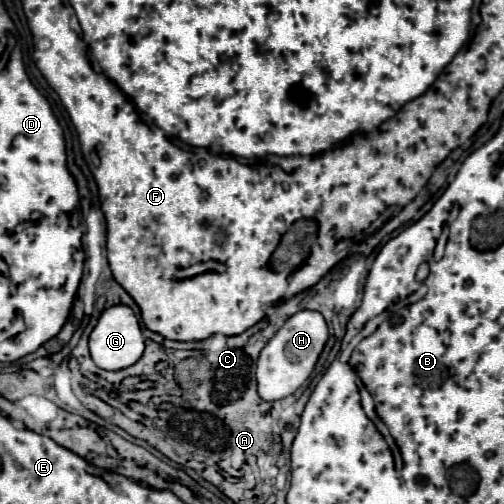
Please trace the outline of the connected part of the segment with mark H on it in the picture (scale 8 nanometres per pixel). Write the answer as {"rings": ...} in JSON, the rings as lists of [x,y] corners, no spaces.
{"rings":[[[302,310],[290,316],[290,320],[286,320],[286,324],[276,332],[276,336],[260,352],[258,368],[256,368],[260,398],[266,402],[272,402],[272,400],[280,400],[294,394],[312,374],[314,364],[326,340],[328,340],[328,326],[320,312]]]}

